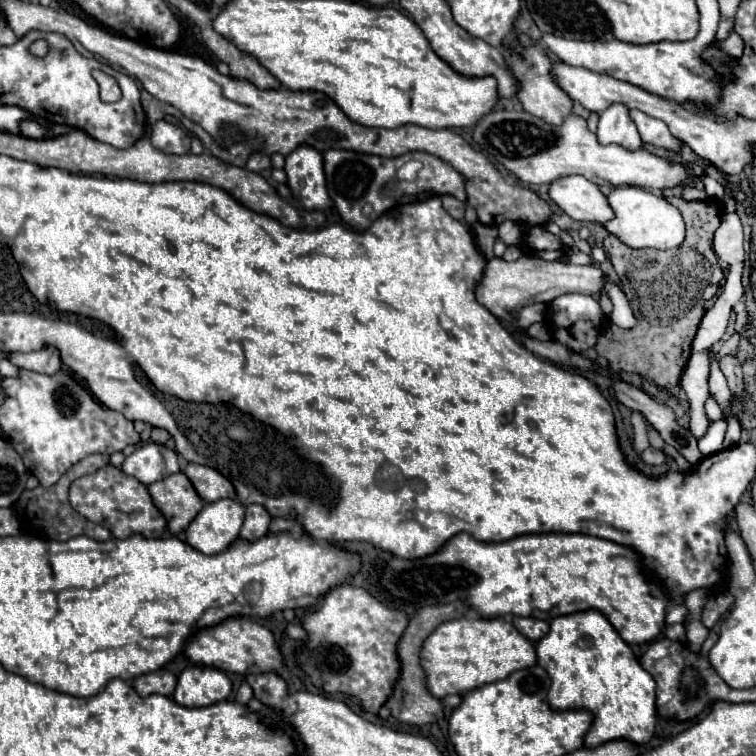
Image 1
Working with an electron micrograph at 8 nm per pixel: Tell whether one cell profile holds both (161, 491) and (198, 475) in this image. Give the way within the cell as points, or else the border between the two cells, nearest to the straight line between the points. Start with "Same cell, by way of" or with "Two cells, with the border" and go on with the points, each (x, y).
Two cells, with the border (181, 470), (189, 478), (189, 481), (191, 481), (193, 487), (196, 489), (197, 495), (201, 497), (201, 499), (205, 503)

